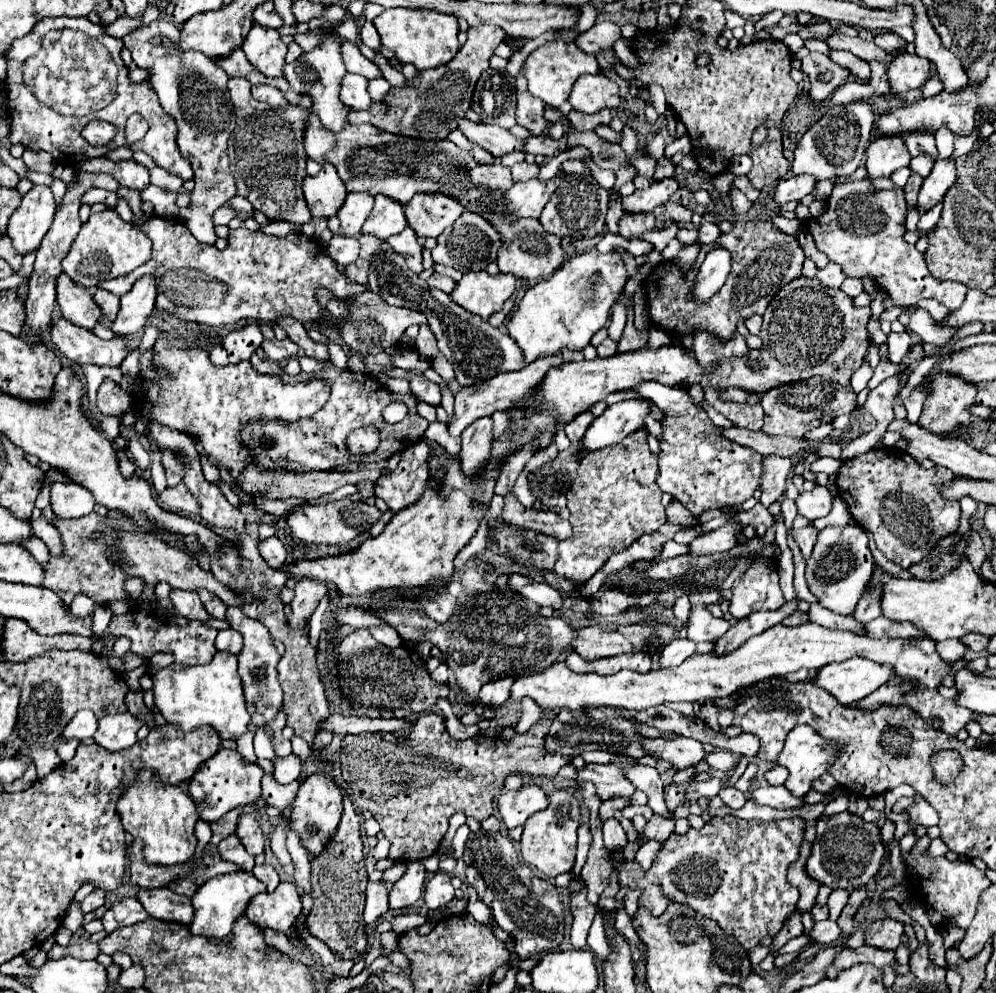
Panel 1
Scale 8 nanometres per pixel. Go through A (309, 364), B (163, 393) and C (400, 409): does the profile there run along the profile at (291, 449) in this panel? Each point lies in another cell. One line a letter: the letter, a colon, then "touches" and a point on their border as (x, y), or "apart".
A: touches (319, 360)
B: touches (278, 420)
C: touches (399, 420)

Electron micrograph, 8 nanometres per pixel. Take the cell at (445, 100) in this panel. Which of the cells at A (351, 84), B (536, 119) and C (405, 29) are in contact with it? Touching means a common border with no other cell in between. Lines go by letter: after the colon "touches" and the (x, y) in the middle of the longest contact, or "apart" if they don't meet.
A: touches (364, 109)
B: apart
C: touches (442, 64)

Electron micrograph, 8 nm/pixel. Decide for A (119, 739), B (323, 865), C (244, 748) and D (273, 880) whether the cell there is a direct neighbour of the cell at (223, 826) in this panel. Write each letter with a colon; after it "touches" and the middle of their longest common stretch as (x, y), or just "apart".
A: apart
B: apart
C: apart
D: apart

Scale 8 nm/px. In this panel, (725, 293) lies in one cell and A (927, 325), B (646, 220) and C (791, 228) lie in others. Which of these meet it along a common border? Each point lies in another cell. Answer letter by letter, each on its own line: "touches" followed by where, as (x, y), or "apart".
A: apart
B: apart
C: touches (780, 230)

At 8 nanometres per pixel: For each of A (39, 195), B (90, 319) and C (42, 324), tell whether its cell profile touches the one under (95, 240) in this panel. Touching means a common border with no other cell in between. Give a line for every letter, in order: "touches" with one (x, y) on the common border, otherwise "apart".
A: apart
B: touches (74, 281)
C: touches (70, 247)

